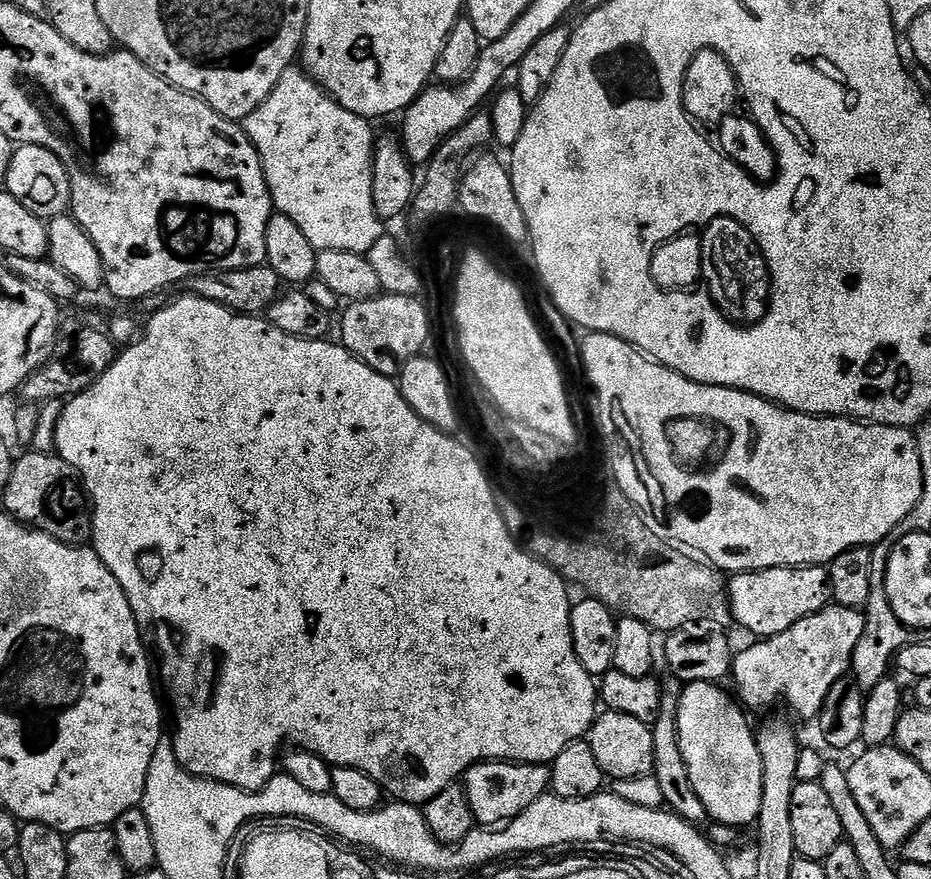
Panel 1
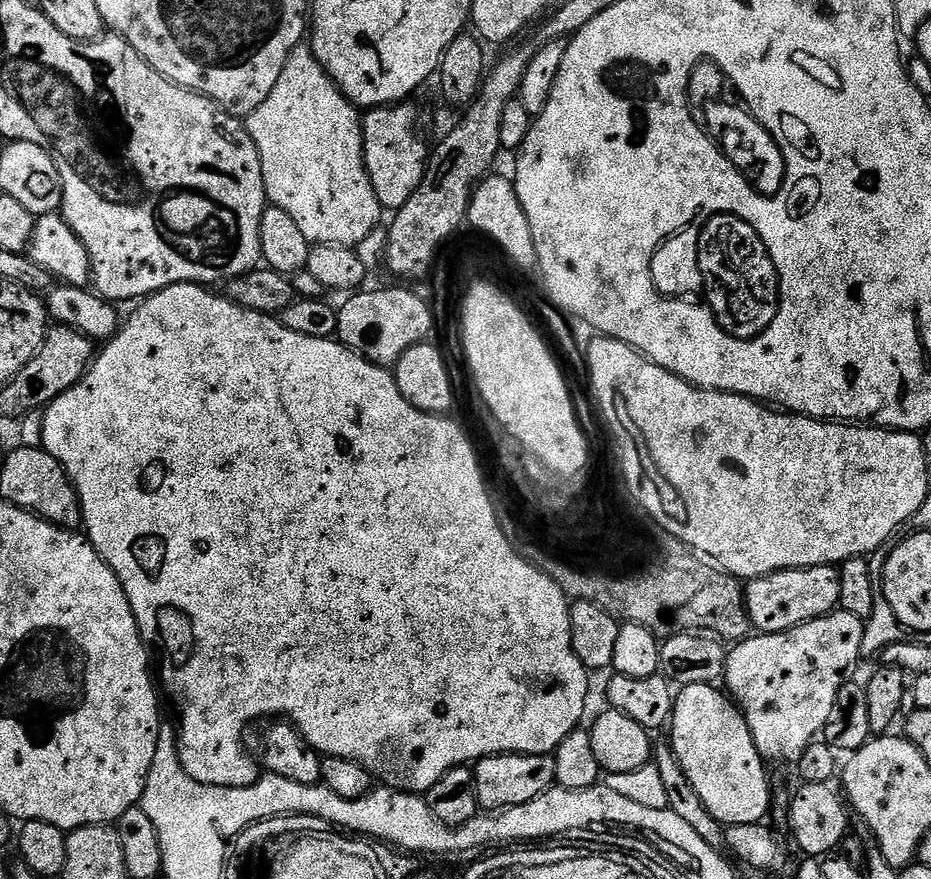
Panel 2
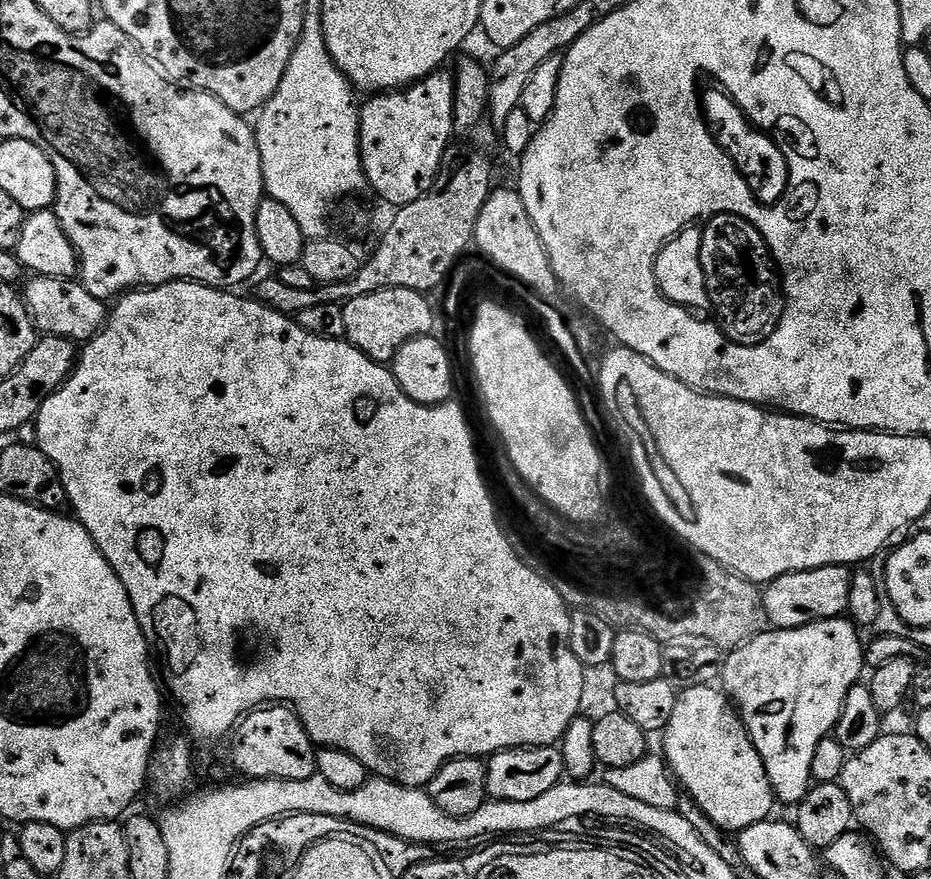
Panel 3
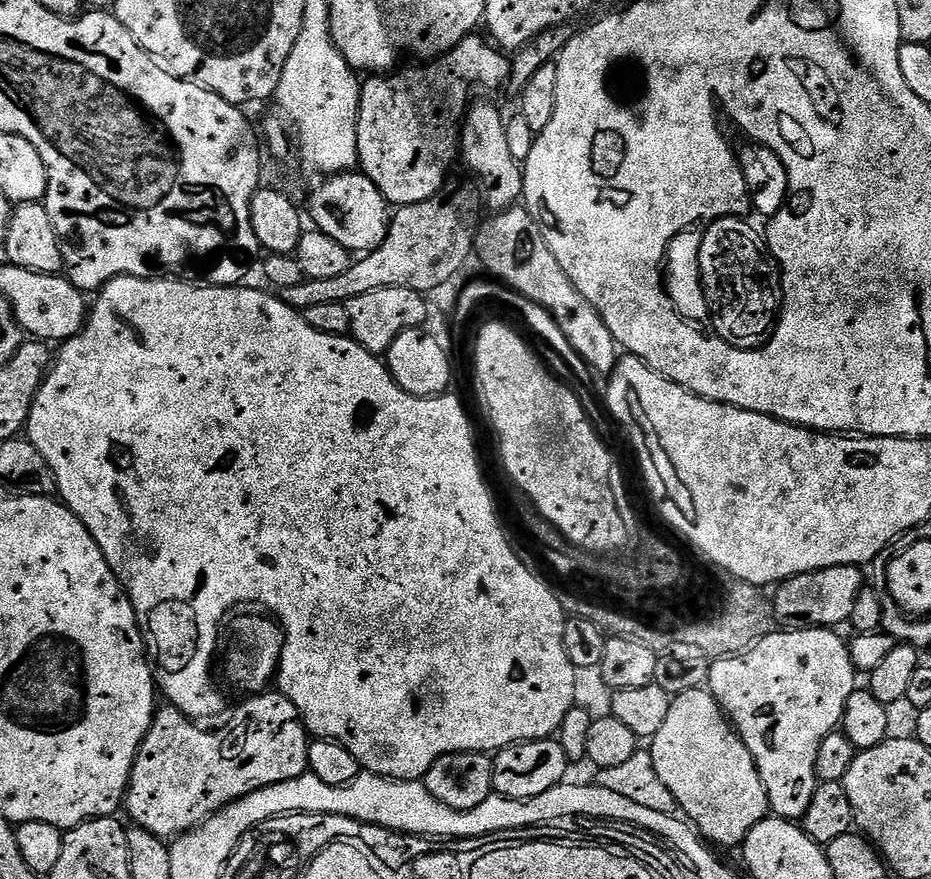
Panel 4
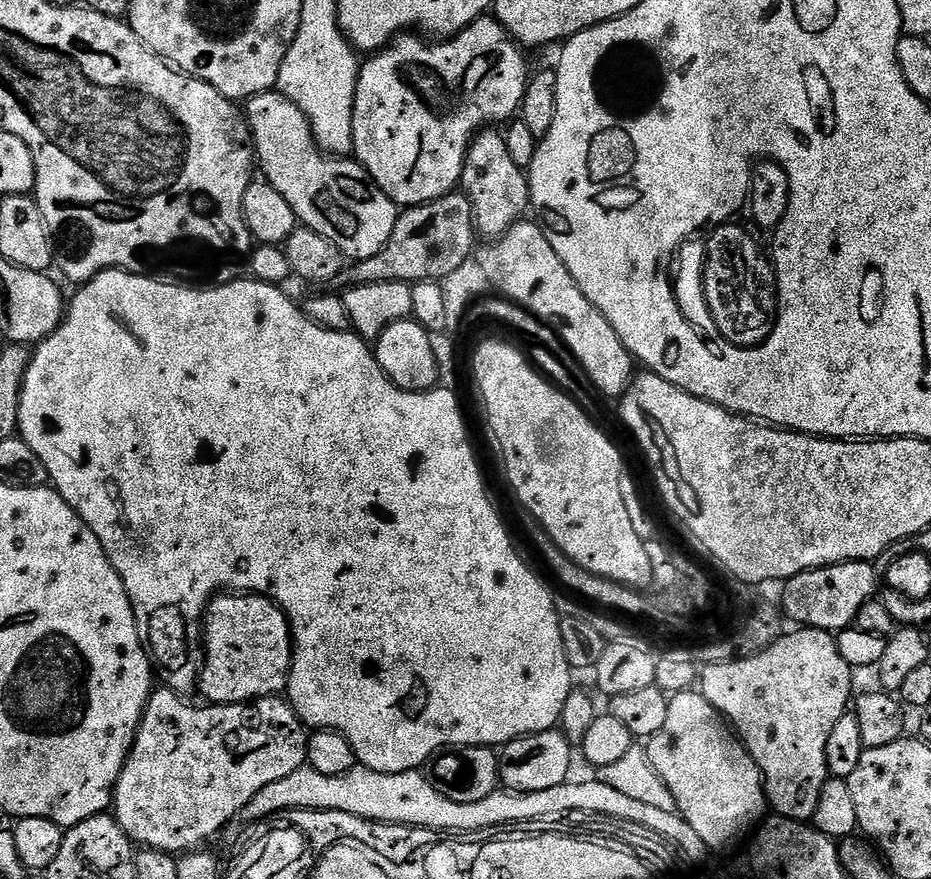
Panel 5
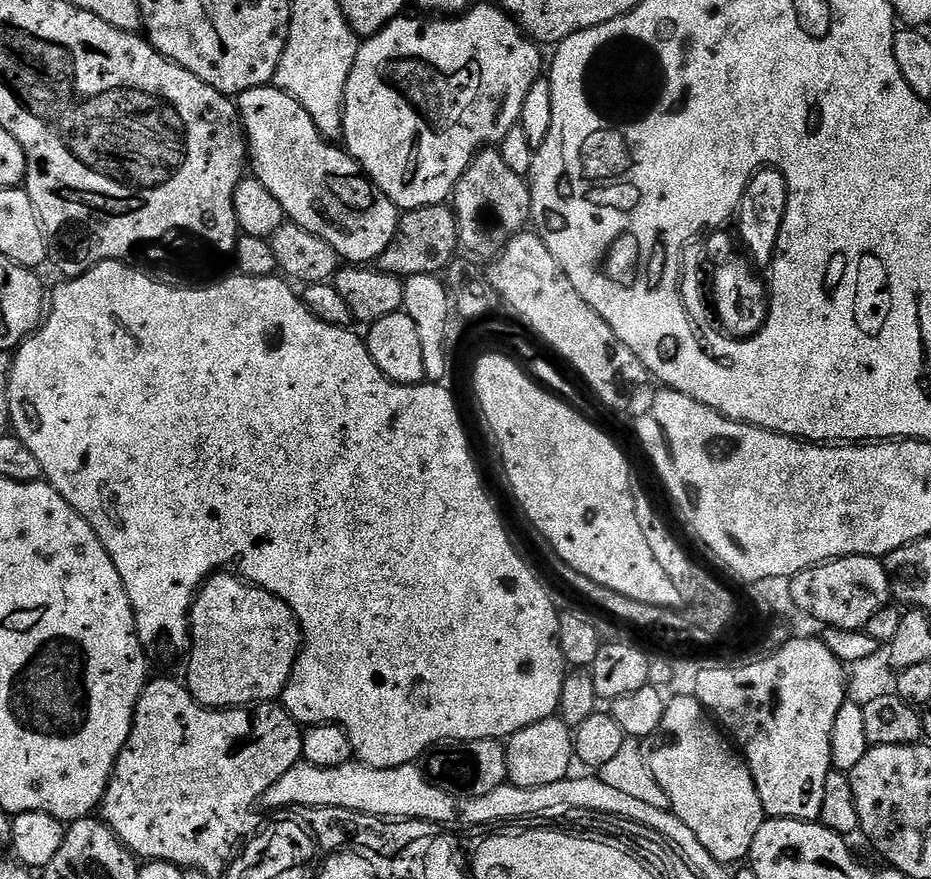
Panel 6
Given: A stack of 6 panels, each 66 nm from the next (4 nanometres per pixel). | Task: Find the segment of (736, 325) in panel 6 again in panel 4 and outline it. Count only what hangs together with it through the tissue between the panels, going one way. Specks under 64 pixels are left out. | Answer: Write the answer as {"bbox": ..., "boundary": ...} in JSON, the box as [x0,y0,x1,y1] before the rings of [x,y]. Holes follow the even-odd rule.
{"bbox":[699,217,783,347],"boundary":[[[724,217],[712,221],[709,233],[706,234],[702,242],[702,256],[699,258],[700,280],[703,283],[703,292],[706,294],[707,305],[710,306],[710,312],[714,317],[714,326],[719,328],[723,337],[734,344],[740,344],[746,347],[763,347],[771,336],[772,331],[775,329],[775,323],[778,319],[779,309],[783,299],[783,288],[781,286],[779,264],[775,258],[773,258],[765,237],[761,234],[761,231],[759,234],[759,232],[754,227],[750,226],[748,222],[749,221],[741,217]]]}

